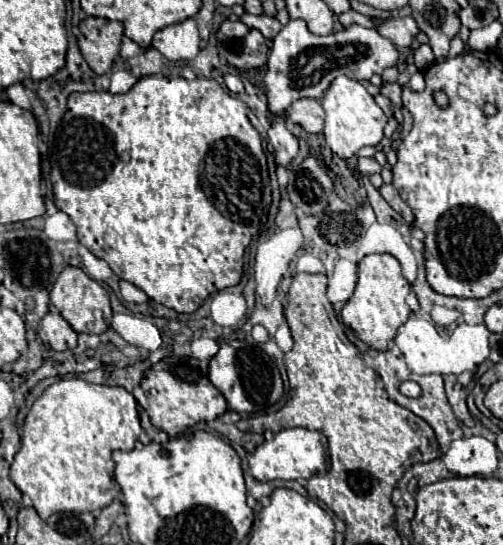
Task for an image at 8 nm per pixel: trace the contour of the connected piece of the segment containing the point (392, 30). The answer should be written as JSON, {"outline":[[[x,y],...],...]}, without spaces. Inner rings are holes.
{"outline":[[[411,16],[393,18],[393,20],[377,20],[375,18],[375,22],[377,22],[377,30],[399,48],[411,46],[415,36],[419,34],[419,28]]]}

